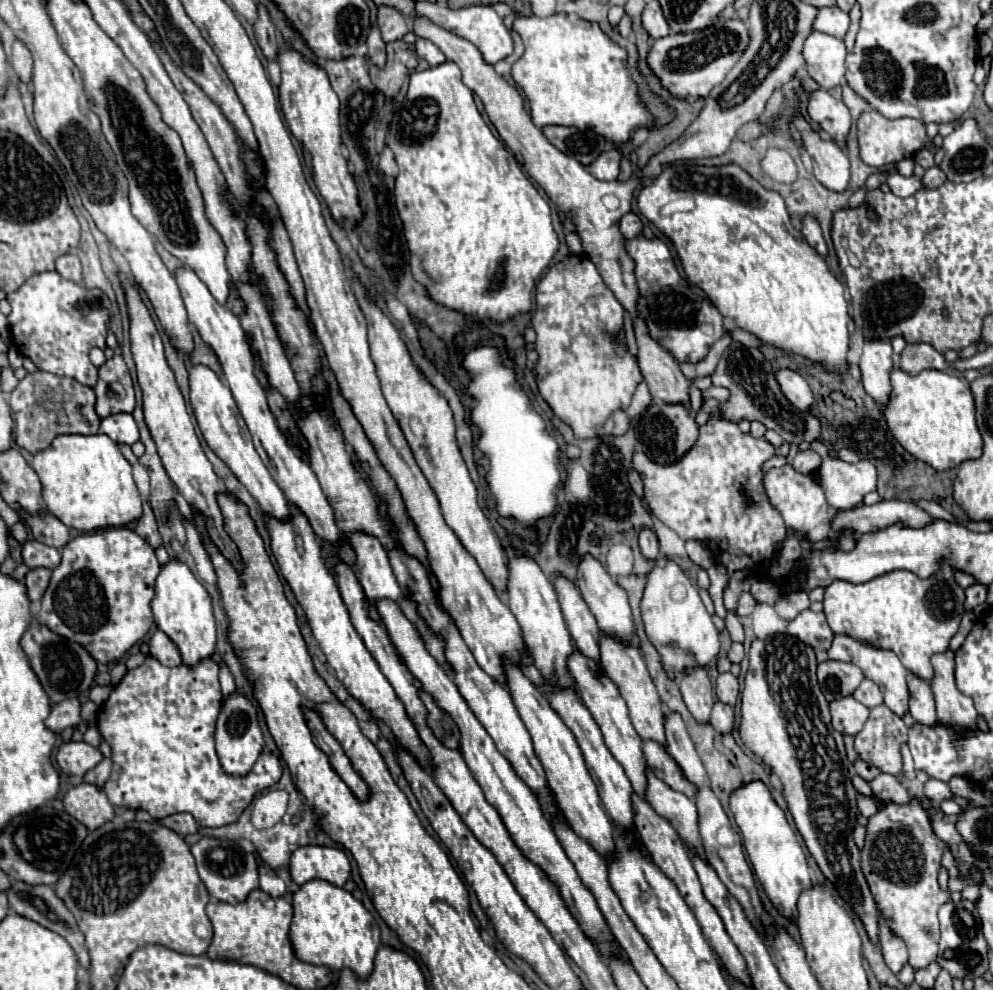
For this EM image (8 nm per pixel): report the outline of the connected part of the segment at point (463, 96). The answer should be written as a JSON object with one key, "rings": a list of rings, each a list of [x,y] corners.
{"rings":[[[445,62],[437,68],[429,68],[429,70],[411,74],[407,96],[405,96],[401,108],[395,112],[395,118],[393,118],[389,132],[387,132],[387,146],[393,150],[395,162],[399,164],[399,176],[395,182],[395,206],[397,206],[399,218],[403,222],[405,240],[407,240],[407,246],[411,252],[411,272],[413,272],[415,280],[425,286],[427,296],[435,304],[457,310],[457,312],[471,316],[475,320],[489,318],[493,322],[505,322],[517,314],[529,312],[531,310],[531,294],[535,288],[535,278],[539,278],[543,274],[543,270],[549,266],[551,258],[555,256],[555,252],[559,248],[557,234],[553,232],[553,226],[551,226],[551,210],[549,210],[549,204],[543,200],[543,196],[535,190],[535,186],[523,174],[515,156],[507,152],[507,148],[493,136],[493,132],[485,124],[483,116],[479,114],[479,110],[475,106],[473,92],[461,82],[461,70],[457,68],[457,64]]]}

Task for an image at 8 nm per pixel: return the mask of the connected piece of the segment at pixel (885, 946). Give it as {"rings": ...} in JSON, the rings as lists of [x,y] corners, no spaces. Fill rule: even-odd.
{"rings":[[[879,918],[879,946],[881,946],[881,952],[883,952],[883,958],[885,958],[885,964],[893,970],[893,974],[899,974],[901,968],[907,964],[907,946],[903,944],[903,940],[899,940],[885,918]]]}

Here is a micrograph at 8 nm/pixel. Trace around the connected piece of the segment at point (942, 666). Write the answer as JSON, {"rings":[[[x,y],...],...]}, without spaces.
{"rings":[[[947,650],[947,652],[935,654],[931,658],[931,664],[935,668],[931,688],[933,688],[935,702],[937,702],[939,724],[949,726],[957,732],[977,730],[977,710],[973,706],[973,700],[961,694],[955,686],[953,652]]]}

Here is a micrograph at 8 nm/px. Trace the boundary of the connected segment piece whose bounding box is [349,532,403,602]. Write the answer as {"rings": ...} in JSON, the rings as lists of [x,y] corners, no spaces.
{"rings":[[[361,532],[349,540],[357,552],[357,574],[367,598],[399,602],[403,592],[379,540],[373,536],[363,536]]]}

